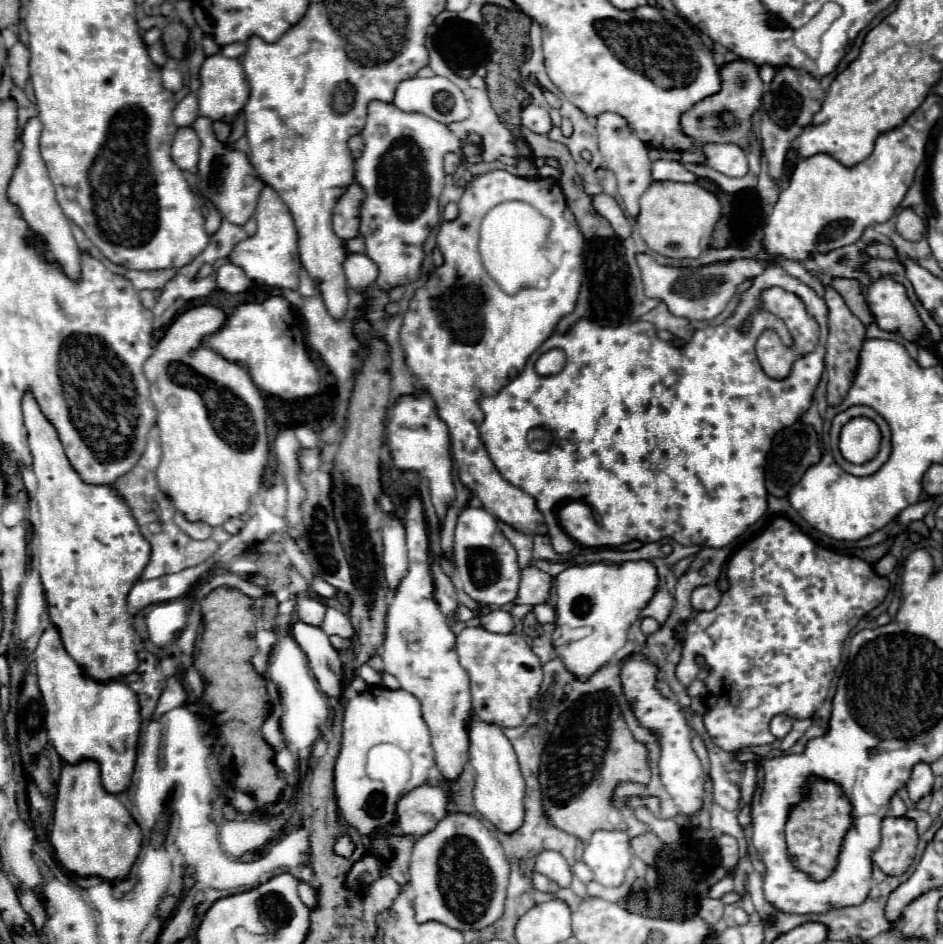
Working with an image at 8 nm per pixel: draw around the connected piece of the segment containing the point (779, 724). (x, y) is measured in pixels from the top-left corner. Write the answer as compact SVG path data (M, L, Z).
M779 714L779 716L775 716L775 718L771 720L771 732L773 732L773 736L779 738L779 740L787 736L787 732L791 730L791 726L793 726L793 720L791 720L789 716L785 716L785 714Z

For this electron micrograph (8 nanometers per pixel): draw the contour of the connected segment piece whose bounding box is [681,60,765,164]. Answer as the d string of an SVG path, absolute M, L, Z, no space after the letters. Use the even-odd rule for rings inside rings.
M737 60L733 64L725 64L725 68L719 72L721 80L723 80L723 88L701 100L699 104L695 104L689 112L683 114L681 118L681 126L685 130L685 134L689 134L695 140L695 148L689 152L683 152L683 162L685 164L701 164L703 162L703 152L701 146L707 142L735 142L741 148L747 144L747 134L751 128L751 114L757 110L759 106L759 98L763 94L763 82L757 74L757 66L747 62L747 60ZM723 112L731 112L735 116L735 124L729 128L721 122L721 114Z

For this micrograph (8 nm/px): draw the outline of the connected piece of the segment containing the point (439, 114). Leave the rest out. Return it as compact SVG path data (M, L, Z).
M411 78L399 84L393 104L403 112L421 112L441 124L465 120L469 102L463 92L447 78Z

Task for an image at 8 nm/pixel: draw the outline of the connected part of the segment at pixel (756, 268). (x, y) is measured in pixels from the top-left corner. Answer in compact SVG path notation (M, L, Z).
M639 254L637 264L641 268L641 278L645 284L645 294L649 298L659 298L663 300L669 310L677 316L683 318L693 318L693 320L711 320L717 314L721 314L735 294L737 286L745 278L753 278L765 270L765 266L757 260L733 260L727 264L711 264L703 268L671 268L671 266L659 266L651 256Z

